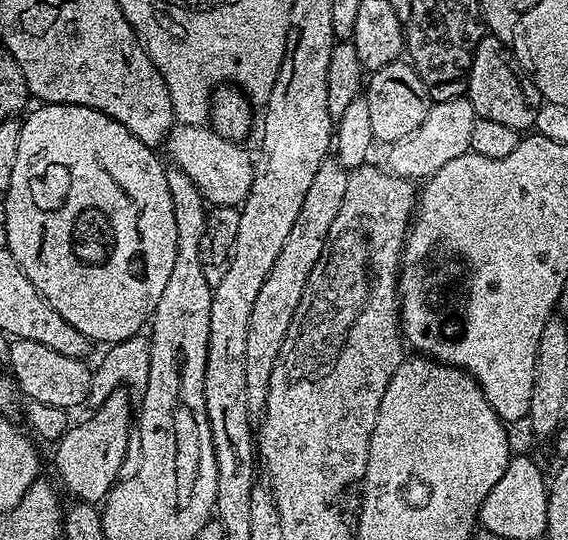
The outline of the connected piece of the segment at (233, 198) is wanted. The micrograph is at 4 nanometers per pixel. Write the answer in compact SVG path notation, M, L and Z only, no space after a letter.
M173 124L162 148L168 152L167 160L200 188L205 202L209 206L243 206L252 186L253 154L248 154L243 144L219 137L210 127L199 125Z

